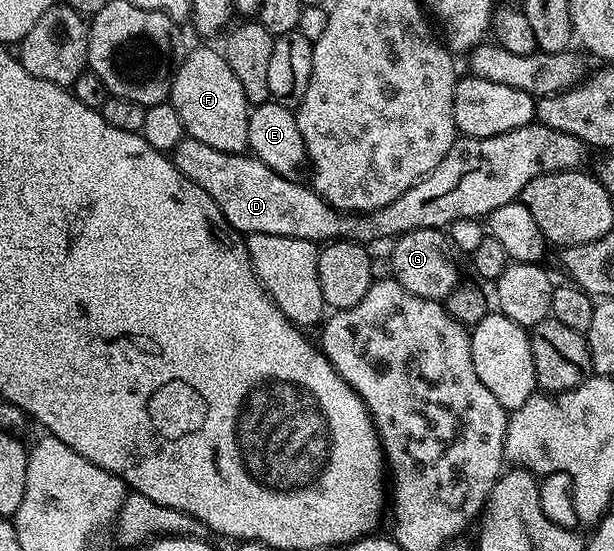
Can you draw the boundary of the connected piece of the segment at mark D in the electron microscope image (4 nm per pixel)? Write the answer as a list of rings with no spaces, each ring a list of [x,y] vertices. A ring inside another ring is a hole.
[[[539,121],[528,123],[506,133],[498,133],[494,137],[467,137],[457,138],[456,144],[434,165],[434,169],[426,177],[422,177],[413,187],[406,189],[398,201],[390,201],[377,211],[367,213],[341,213],[335,211],[319,193],[312,190],[311,186],[303,182],[295,183],[286,177],[278,177],[270,165],[266,165],[261,159],[251,153],[235,155],[234,153],[222,153],[222,149],[210,149],[210,145],[197,139],[187,137],[181,139],[180,144],[170,152],[170,158],[175,167],[194,185],[206,189],[210,197],[214,197],[214,205],[226,217],[226,221],[234,230],[245,236],[254,233],[274,233],[278,237],[302,237],[306,241],[317,245],[325,241],[355,241],[365,245],[372,245],[375,239],[391,240],[397,235],[405,235],[407,231],[414,229],[447,228],[449,223],[459,219],[480,219],[487,217],[494,209],[498,209],[507,203],[517,202],[520,194],[526,189],[530,181],[534,181],[543,175],[558,173],[559,171],[575,171],[583,168],[584,158],[590,154],[589,148],[578,137],[570,133],[562,133],[558,129],[550,129]]]

